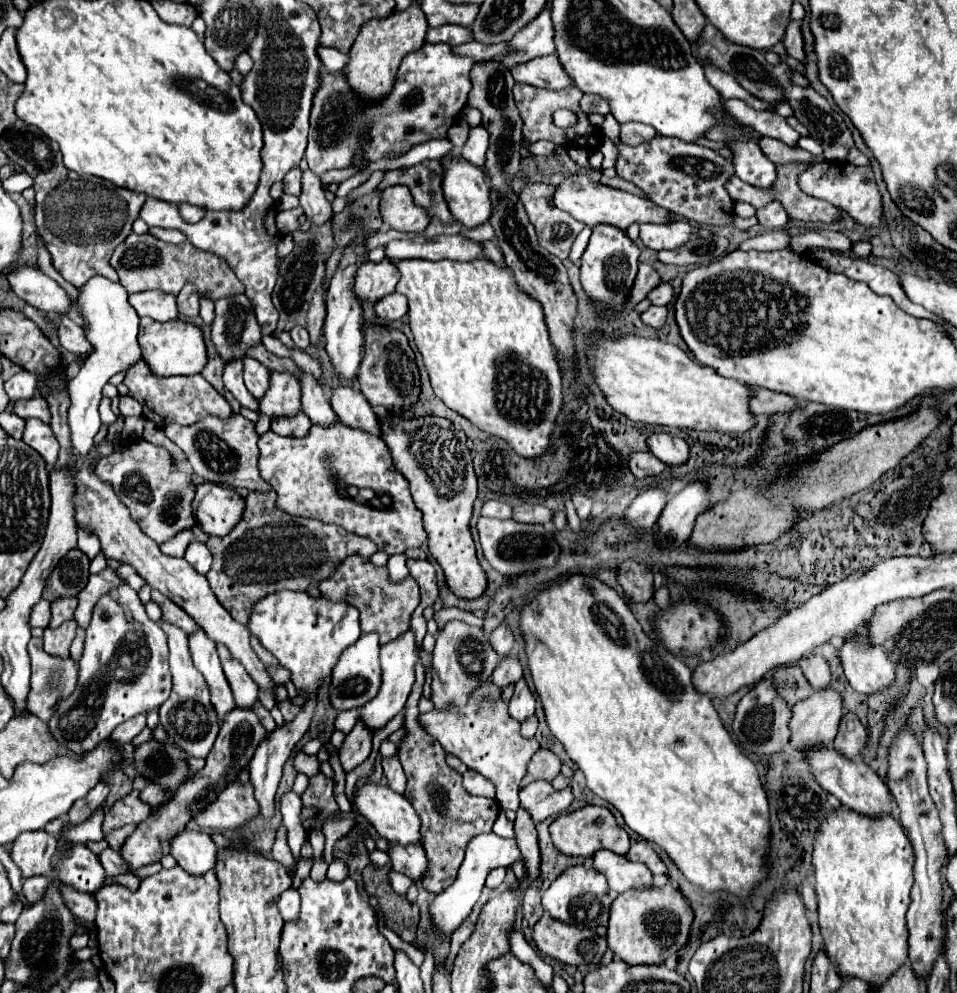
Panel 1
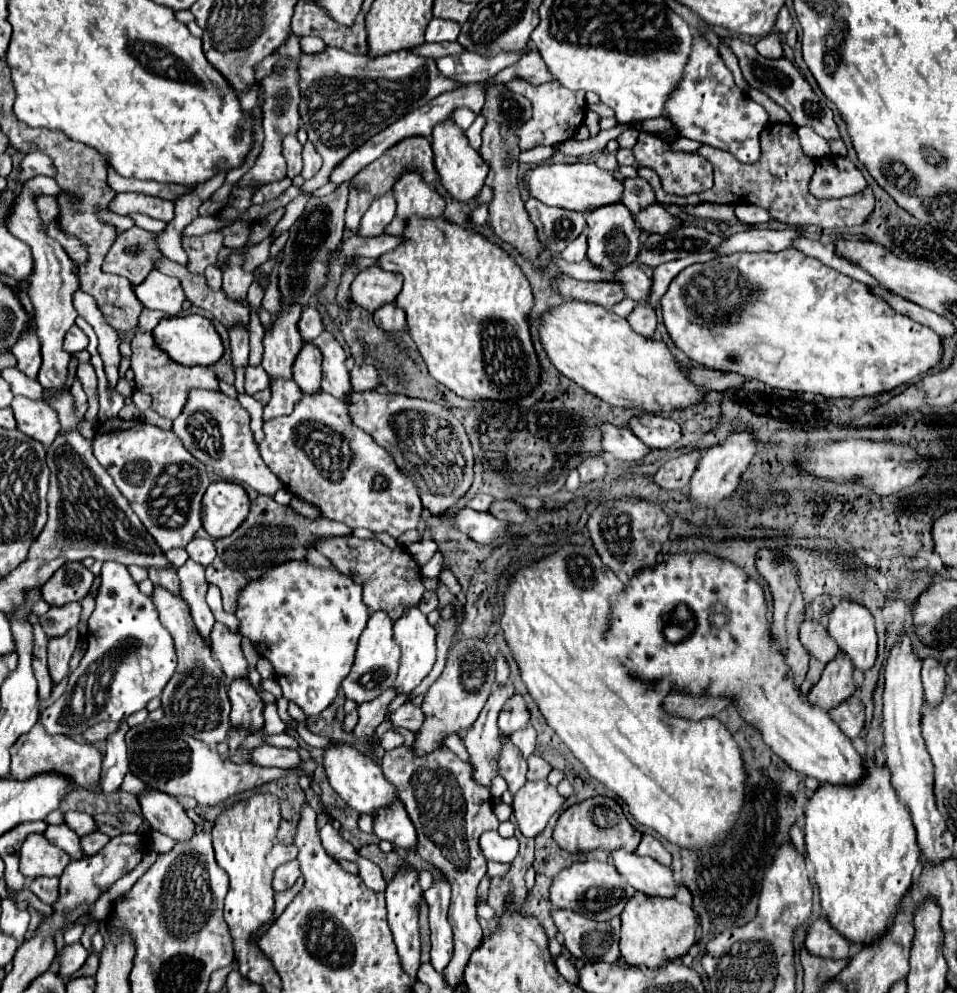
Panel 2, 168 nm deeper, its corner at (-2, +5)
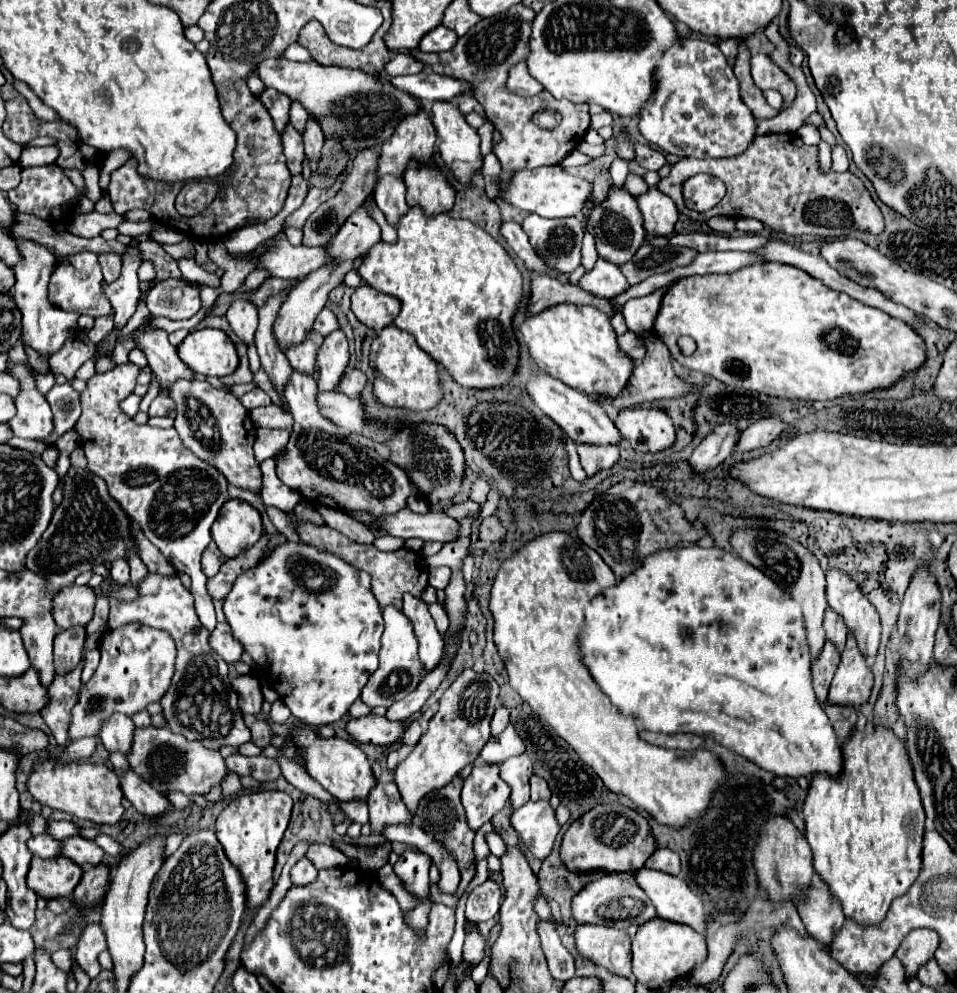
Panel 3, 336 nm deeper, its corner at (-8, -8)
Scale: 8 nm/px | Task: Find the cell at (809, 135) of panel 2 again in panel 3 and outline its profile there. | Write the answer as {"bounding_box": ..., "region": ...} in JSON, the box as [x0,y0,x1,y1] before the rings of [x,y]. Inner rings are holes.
{"bounding_box":[798,126,820,146],"region":[[[802,126],[802,128],[798,128],[798,136],[808,146],[816,146],[820,142],[820,132],[814,126]]]}

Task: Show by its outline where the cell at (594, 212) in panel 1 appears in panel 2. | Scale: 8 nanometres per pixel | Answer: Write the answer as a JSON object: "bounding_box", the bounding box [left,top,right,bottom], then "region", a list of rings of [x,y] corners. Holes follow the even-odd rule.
{"bounding_box":[524,163,624,211],"region":[[[546,163],[536,165],[530,171],[524,173],[526,187],[530,191],[530,197],[550,205],[550,207],[562,207],[570,211],[592,211],[608,203],[622,201],[624,185],[614,179],[612,173],[600,169],[592,163],[574,163],[574,165],[562,165],[562,163]]]}

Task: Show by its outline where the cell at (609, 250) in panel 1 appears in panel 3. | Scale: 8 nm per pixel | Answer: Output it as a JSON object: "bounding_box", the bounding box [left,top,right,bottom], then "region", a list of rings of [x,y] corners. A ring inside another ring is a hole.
{"bounding_box":[584,188,646,266],"region":[[[612,188],[610,196],[602,204],[592,206],[592,210],[588,210],[588,206],[586,206],[584,210],[588,214],[588,230],[596,238],[596,248],[598,248],[600,258],[604,258],[616,266],[630,262],[632,256],[636,254],[636,250],[646,240],[646,232],[642,228],[642,214],[638,210],[636,200],[624,188]]]}

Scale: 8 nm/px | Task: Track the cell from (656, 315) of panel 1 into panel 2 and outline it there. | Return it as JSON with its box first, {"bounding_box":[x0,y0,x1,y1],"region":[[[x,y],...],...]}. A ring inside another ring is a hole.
{"bounding_box":[626,303,656,337],"region":[[[638,303],[634,307],[634,311],[626,317],[626,321],[628,321],[628,325],[638,335],[644,335],[644,337],[652,337],[654,335],[654,329],[656,329],[656,313],[648,305]]]}

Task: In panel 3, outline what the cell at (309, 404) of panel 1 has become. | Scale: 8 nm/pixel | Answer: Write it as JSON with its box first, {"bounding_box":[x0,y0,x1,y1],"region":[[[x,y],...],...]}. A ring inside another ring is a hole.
{"bounding_box":[286,334,322,376],"region":[[[310,334],[306,338],[306,344],[300,344],[298,348],[290,348],[290,352],[286,352],[286,358],[290,360],[290,366],[306,376],[314,376],[316,374],[316,352],[322,346],[322,336],[318,334]]]}

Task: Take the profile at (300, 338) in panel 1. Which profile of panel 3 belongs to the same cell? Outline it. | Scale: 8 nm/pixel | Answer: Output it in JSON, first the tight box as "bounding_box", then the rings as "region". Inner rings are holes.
{"bounding_box":[314,308,338,336],"region":[[[324,308],[324,310],[318,314],[316,322],[314,322],[314,332],[320,334],[320,336],[328,336],[328,334],[332,334],[334,330],[338,330],[336,316],[334,316],[328,308]]]}

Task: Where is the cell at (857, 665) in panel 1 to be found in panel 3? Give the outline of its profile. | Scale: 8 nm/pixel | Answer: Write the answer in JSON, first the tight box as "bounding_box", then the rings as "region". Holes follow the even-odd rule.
{"bounding_box":[826,570,880,658],"region":[[[828,570],[826,574],[826,600],[828,606],[842,616],[844,626],[848,630],[848,634],[852,634],[856,638],[858,650],[862,652],[864,658],[874,658],[878,654],[878,646],[880,646],[880,618],[876,608],[868,602],[868,598],[860,592],[858,584],[854,580],[850,580],[842,570]]]}

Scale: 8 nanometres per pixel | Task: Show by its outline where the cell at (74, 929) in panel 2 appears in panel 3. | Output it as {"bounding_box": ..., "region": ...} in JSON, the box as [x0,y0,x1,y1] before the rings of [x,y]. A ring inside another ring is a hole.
{"bounding_box":[52,949,72,972],"region":[[[60,949],[52,953],[52,961],[57,968],[69,972],[72,967],[72,952],[69,949]]]}

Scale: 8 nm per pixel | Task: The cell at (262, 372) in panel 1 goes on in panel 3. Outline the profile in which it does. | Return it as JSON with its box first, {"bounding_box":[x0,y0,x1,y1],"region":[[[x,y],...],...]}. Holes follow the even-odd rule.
{"bounding_box":[240,388,272,410],"region":[[[254,388],[252,392],[244,394],[244,396],[240,398],[240,402],[246,406],[246,410],[258,408],[258,406],[270,406],[270,404],[272,404],[270,396],[268,396],[264,390],[260,390],[260,388]]]}

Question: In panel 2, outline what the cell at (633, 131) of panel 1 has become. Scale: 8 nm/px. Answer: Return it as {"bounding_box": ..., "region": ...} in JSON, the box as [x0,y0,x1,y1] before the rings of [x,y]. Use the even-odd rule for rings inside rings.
{"bounding_box":[618,129,638,149],"region":[[[626,129],[620,137],[618,137],[618,145],[622,149],[632,149],[636,145],[636,139],[638,139],[638,131],[636,129]]]}

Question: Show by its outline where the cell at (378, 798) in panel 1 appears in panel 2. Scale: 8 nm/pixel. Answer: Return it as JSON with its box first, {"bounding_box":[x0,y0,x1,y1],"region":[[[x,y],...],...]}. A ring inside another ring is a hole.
{"bounding_box":[322,743,398,815],"region":[[[332,743],[330,747],[326,747],[324,757],[322,757],[322,765],[328,777],[330,787],[358,813],[368,813],[374,815],[376,809],[390,805],[394,799],[398,799],[396,789],[392,787],[392,783],[388,783],[384,779],[384,773],[380,771],[380,767],[368,759],[364,753],[360,753],[356,747],[346,745],[346,743]]]}

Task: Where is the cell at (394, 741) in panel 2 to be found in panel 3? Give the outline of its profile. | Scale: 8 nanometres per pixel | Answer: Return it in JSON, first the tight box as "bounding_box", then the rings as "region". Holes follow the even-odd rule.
{"bounding_box":[400,722,422,748],"region":[[[414,722],[414,724],[412,724],[412,728],[404,732],[404,736],[402,736],[400,744],[402,744],[402,746],[406,746],[406,748],[414,748],[414,746],[416,746],[416,742],[420,740],[420,736],[422,736],[422,726],[420,726],[418,722]]]}

